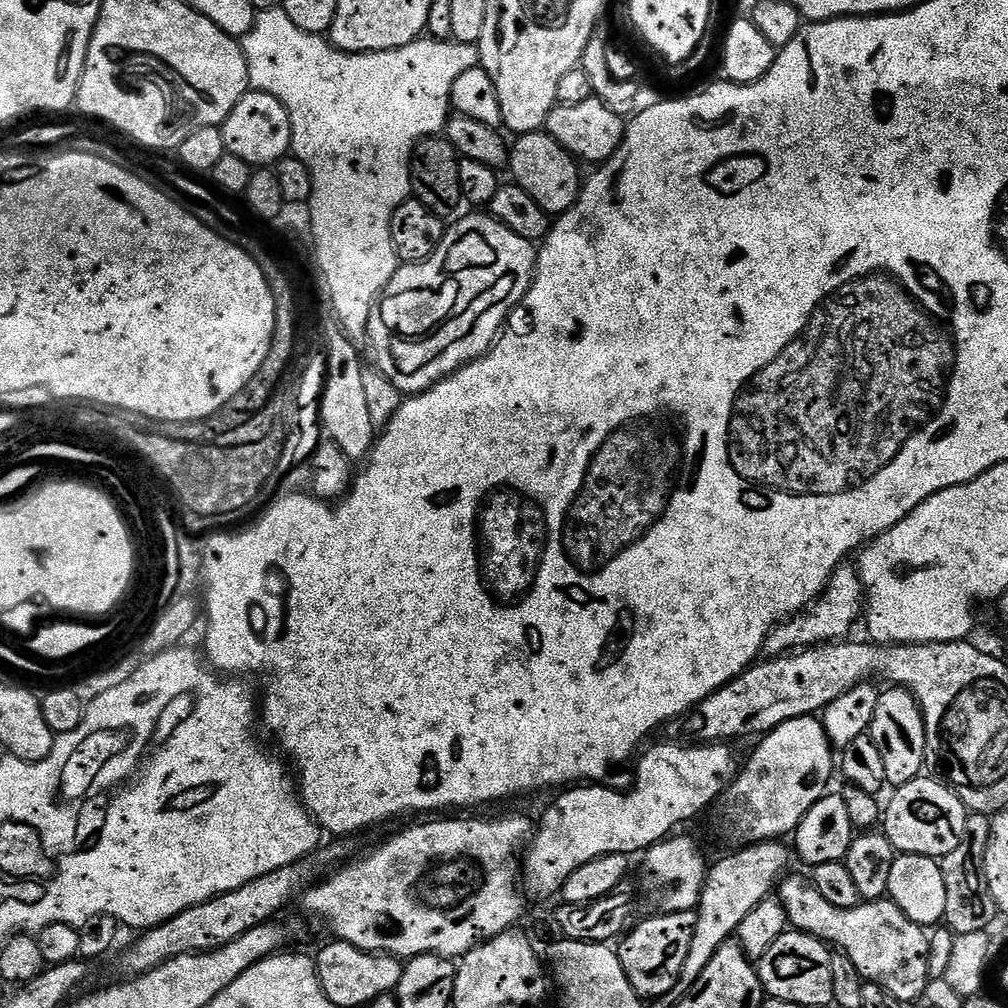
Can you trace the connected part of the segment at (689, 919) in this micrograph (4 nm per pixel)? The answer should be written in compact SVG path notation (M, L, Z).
M695 911L655 915L642 921L636 929L633 927L618 944L622 970L626 970L630 986L634 986L636 993L648 1002L659 1000L661 996L676 989L682 966L686 966L686 954L690 954L690 942L696 929Z

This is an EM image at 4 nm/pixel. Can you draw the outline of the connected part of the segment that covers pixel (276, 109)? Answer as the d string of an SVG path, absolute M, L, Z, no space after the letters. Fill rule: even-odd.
M248 91L230 110L220 128L224 139L224 150L234 154L234 158L242 158L242 162L253 166L275 166L289 155L292 146L292 127L286 106L265 92Z

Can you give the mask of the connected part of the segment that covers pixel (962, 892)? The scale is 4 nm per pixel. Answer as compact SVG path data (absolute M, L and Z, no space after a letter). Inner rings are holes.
M984 814L969 815L962 842L940 860L942 878L946 882L946 914L943 923L956 936L978 934L986 930L998 918L996 903L984 877L986 842L990 838L991 819Z

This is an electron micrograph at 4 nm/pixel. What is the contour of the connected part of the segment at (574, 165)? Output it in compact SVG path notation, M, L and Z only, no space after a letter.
M544 130L516 136L510 148L508 168L512 172L511 179L549 214L565 212L579 198L582 187L579 167L576 157L558 146L558 142Z

